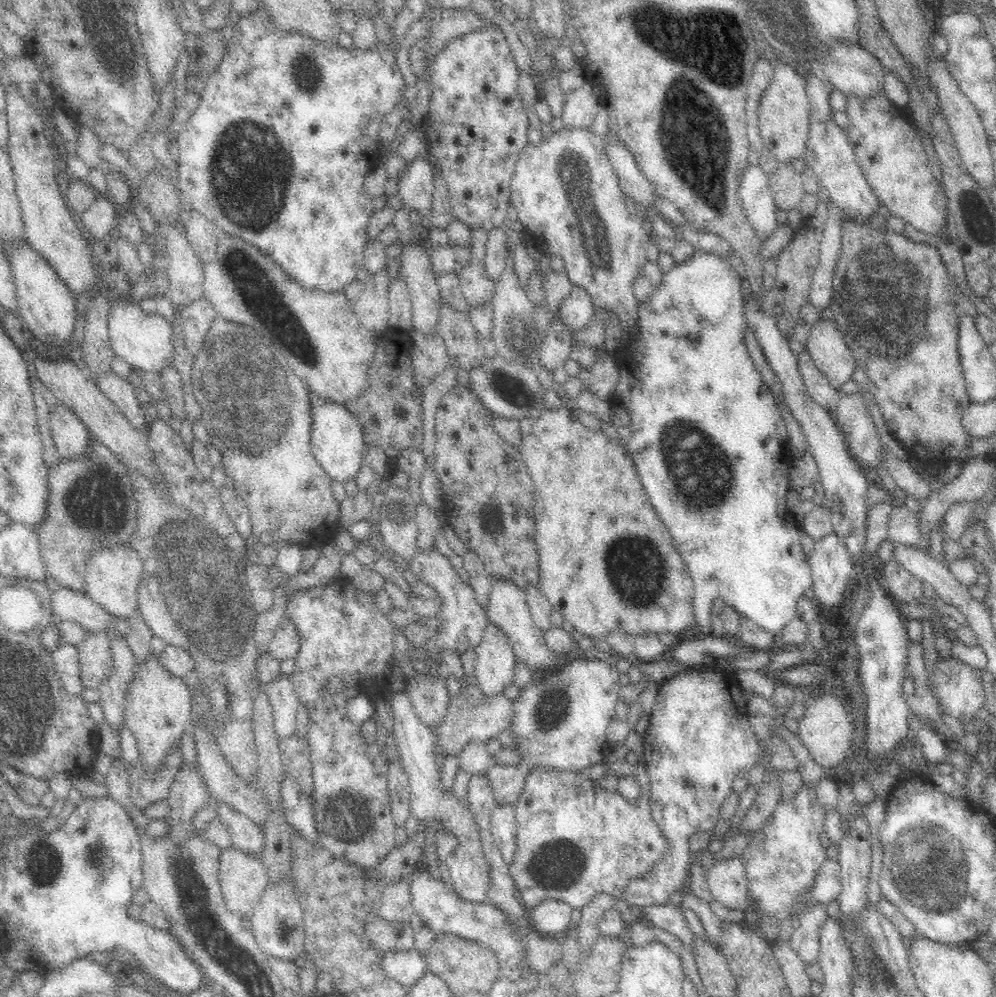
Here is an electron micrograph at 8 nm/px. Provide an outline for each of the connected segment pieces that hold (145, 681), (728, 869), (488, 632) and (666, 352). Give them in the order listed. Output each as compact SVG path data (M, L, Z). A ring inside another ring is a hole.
M149 651L144 662L135 662L132 678L128 682L124 702L125 724L132 730L137 740L139 756L148 772L164 760L170 744L180 740L184 728L188 726L191 712L191 690L182 676L174 676L159 661L159 653Z
M740 857L729 858L711 867L707 882L713 901L729 911L745 911L750 905L744 865Z
M488 624L474 654L475 669L472 674L484 697L502 693L512 682L515 662L514 649L505 634L497 626Z
M696 251L688 260L675 264L672 270L664 273L662 282L658 284L658 288L654 288L654 292L646 300L636 302L638 305L636 334L628 340L628 344L632 350L640 350L640 352L628 354L628 346L622 348L620 362L618 362L622 366L622 372L614 394L608 400L611 412L608 417L610 421L609 419L606 420L613 425L614 434L617 433L620 437L618 442L623 443L625 450L632 457L637 476L644 486L652 506L669 530L673 544L678 548L678 553L687 566L695 588L693 607L696 630L700 632L702 638L712 635L711 627L708 626L712 602L716 598L720 598L726 605L734 607L741 616L753 620L760 628L764 628L766 632L770 633L774 639L772 650L778 652L790 647L783 640L783 630L789 622L800 618L796 611L796 602L804 597L808 589L813 588L813 582L809 558L804 555L801 548L799 524L787 506L788 496L791 495L790 468L793 460L787 445L786 428L771 390L768 389L767 384L754 367L754 363L748 357L746 345L744 345L744 332L747 330L746 317L742 311L744 302L744 291L740 288L742 277L743 275L738 273L737 268L729 258L714 253ZM630 364L636 364L634 372L631 373L629 373ZM694 486L698 486L700 490L706 490L706 492L694 492Z

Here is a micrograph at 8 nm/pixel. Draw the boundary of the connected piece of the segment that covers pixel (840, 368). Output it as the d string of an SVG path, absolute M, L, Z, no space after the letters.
M820 319L811 328L806 342L805 348L816 368L840 395L840 389L848 381L854 380L852 374L858 368L840 329L830 319Z

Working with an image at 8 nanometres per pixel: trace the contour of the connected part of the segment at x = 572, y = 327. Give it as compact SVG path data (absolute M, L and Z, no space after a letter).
M573 286L570 294L562 300L562 304L555 311L555 318L574 334L586 328L595 314L595 309L588 291L584 287Z

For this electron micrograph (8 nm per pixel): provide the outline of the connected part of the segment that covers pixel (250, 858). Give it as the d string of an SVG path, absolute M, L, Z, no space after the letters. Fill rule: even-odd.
M228 846L221 849L219 862L220 886L228 911L242 920L251 919L270 882L261 857Z

